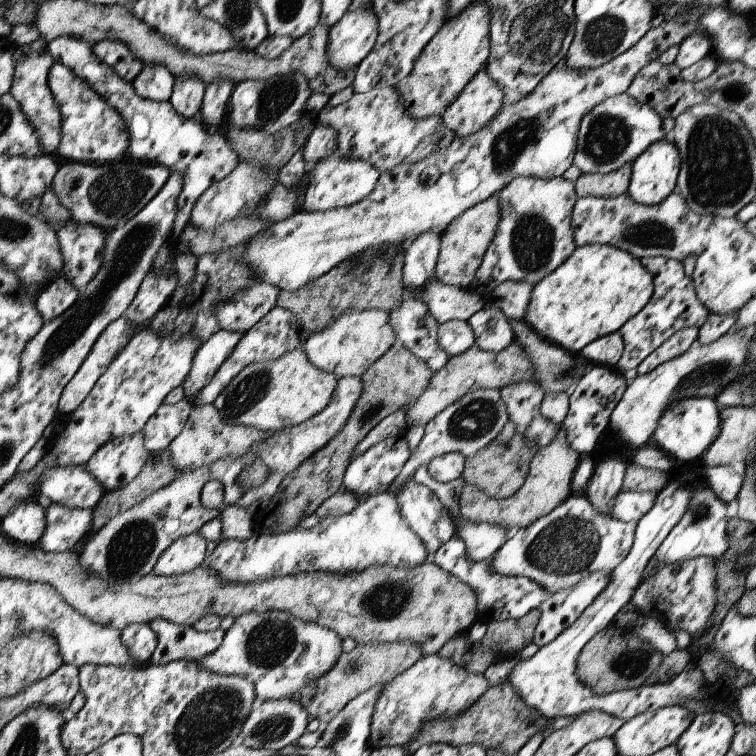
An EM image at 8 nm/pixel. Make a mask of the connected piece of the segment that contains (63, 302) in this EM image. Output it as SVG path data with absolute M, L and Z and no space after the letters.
M60 274L36 295L36 308L45 323L64 314L64 311L68 310L78 298L79 290L74 288L72 282L68 284L66 280L68 278Z

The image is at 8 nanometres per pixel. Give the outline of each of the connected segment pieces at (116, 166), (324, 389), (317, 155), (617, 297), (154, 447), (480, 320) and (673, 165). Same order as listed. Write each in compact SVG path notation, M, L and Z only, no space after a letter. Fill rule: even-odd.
M116 160L108 164L85 164L64 161L64 166L56 172L52 190L60 204L76 222L93 224L108 232L126 224L143 210L162 190L171 178L171 169L162 164L146 164L144 160Z
M298 349L286 352L276 360L249 364L213 404L228 424L252 426L260 432L276 432L298 426L320 414L328 406L338 381L336 374L316 368L304 350Z
M333 126L315 127L302 148L308 167L334 154L338 148L337 136Z
M608 244L583 245L576 247L572 256L560 268L533 286L524 321L541 339L558 345L571 354L580 354L587 344L620 330L650 302L653 292L654 278L642 266L640 259Z
M186 399L176 404L163 403L159 410L148 419L143 430L143 439L146 441L148 452L160 452L170 447L178 438L191 415L192 405Z
M493 306L490 308L482 307L474 316L465 318L470 327L472 327L475 336L475 345L483 351L502 352L515 341L515 334L508 322L508 318L499 309ZM489 320L496 320L494 329L489 330L486 324Z
M672 139L648 146L633 162L628 196L646 206L660 204L675 191L681 158Z

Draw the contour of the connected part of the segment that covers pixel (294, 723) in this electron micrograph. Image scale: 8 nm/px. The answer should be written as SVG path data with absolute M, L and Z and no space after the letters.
M297 697L259 701L253 707L252 714L248 716L248 720L244 722L244 728L240 730L240 740L248 748L281 749L286 745L295 743L302 734L306 733L306 726L310 721L308 710L300 704L300 700Z

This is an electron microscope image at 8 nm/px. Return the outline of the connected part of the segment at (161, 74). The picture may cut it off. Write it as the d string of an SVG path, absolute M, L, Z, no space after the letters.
M146 64L132 85L141 97L168 102L174 90L174 75L160 64Z

